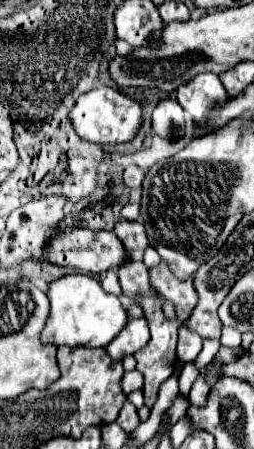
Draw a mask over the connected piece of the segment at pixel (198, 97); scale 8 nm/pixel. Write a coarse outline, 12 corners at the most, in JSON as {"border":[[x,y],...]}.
{"border":[[193,76],[177,88],[177,102],[203,122],[227,100],[219,76]]}

